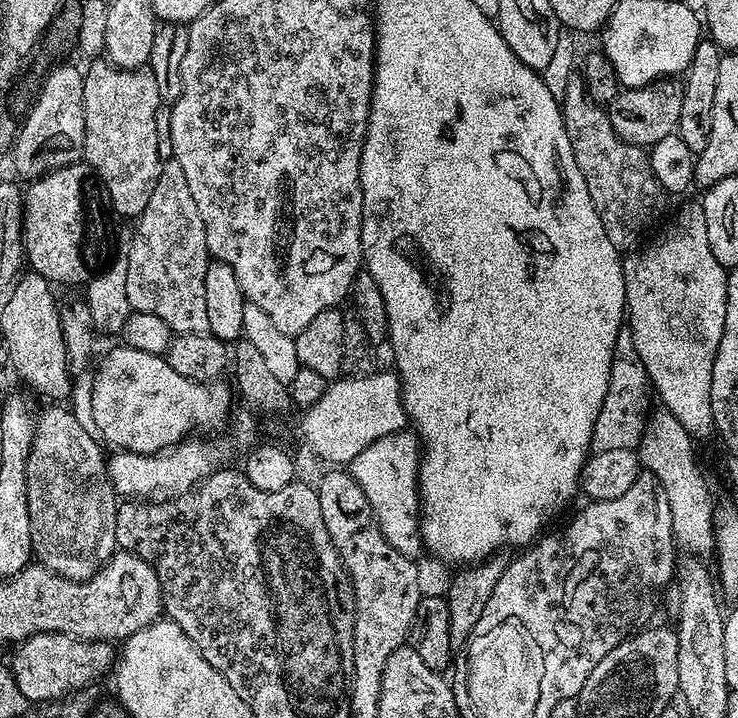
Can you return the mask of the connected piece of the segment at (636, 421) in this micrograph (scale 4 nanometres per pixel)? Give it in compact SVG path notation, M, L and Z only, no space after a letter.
M622 330L612 351L610 382L606 390L606 398L602 402L602 410L598 410L598 418L594 422L591 451L626 450L627 448L636 450L649 420L648 396L650 397L648 375L638 358L638 352L634 350L632 333Z

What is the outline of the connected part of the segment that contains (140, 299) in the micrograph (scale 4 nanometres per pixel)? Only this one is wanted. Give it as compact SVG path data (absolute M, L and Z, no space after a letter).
M174 158L165 159L162 174L158 174L158 186L154 186L154 194L150 194L150 202L146 202L146 210L138 218L137 224L140 225L134 228L128 255L130 267L126 270L126 298L130 298L133 312L155 314L176 334L208 332L210 321L206 318L206 270L210 257L206 246L206 226L190 194L186 174Z

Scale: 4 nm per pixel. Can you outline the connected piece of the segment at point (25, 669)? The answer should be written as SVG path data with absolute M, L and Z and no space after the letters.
M39 632L15 645L14 651L11 653L13 656L10 667L18 682L18 690L22 690L22 694L26 694L26 698L30 702L36 702L36 700L53 702L68 696L77 689L91 685L95 676L104 676L108 671L109 675L114 668L112 648L113 645L106 640L80 640L76 636L61 632Z

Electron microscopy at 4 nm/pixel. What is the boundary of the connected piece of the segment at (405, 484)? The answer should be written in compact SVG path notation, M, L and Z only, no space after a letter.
M401 430L376 439L351 460L348 471L366 494L379 529L390 546L413 558L423 551L419 529L420 440L415 431Z

